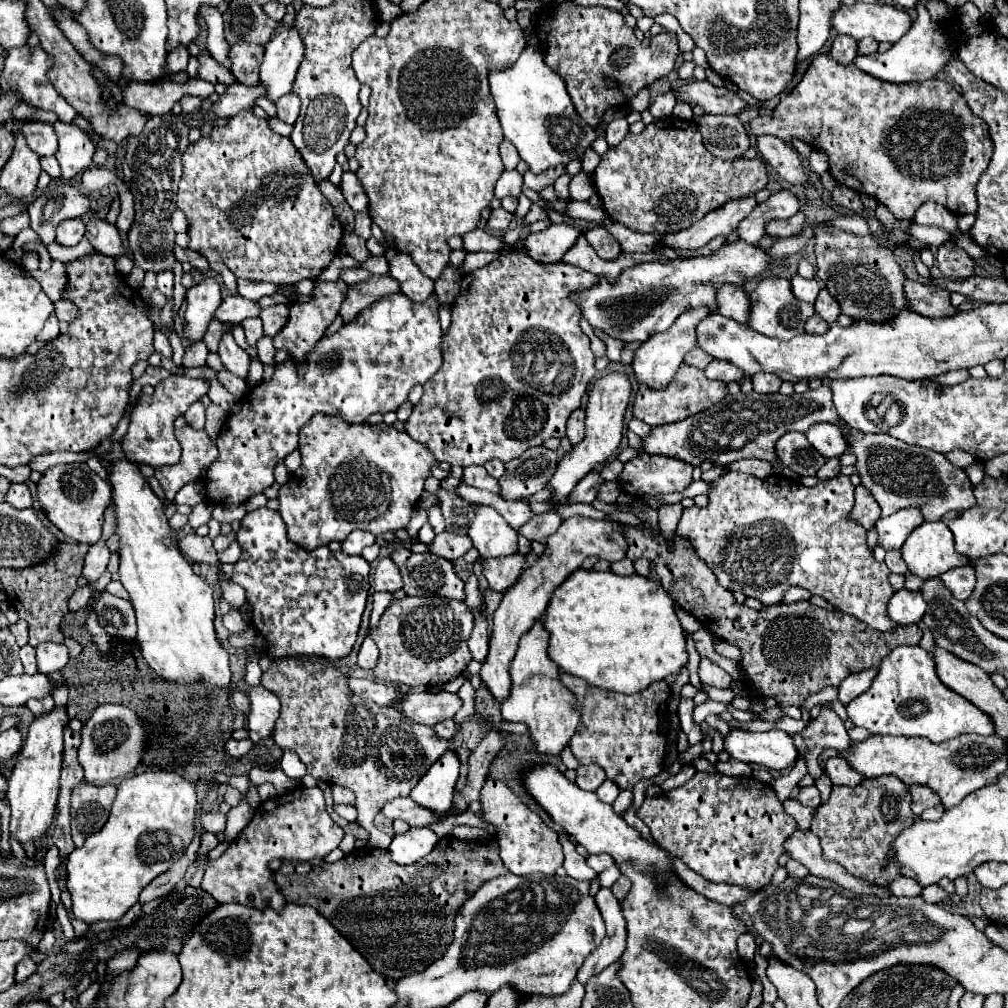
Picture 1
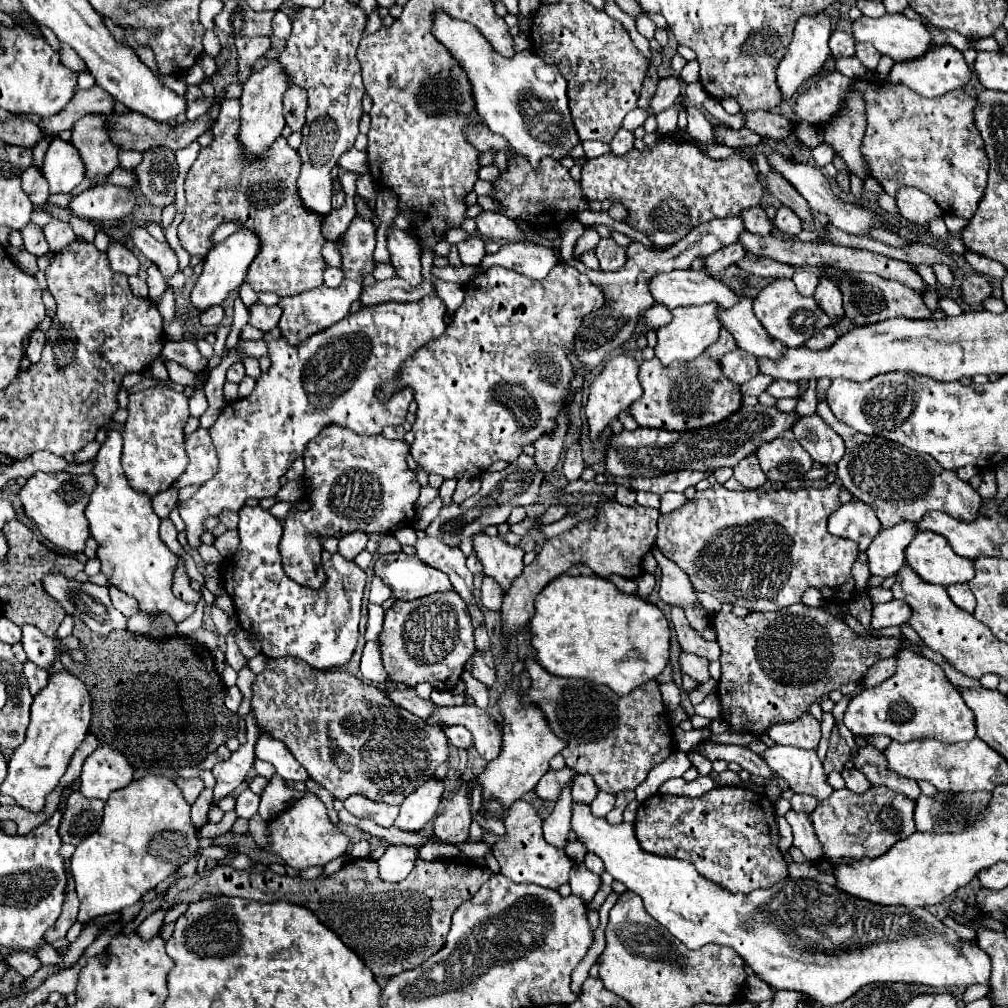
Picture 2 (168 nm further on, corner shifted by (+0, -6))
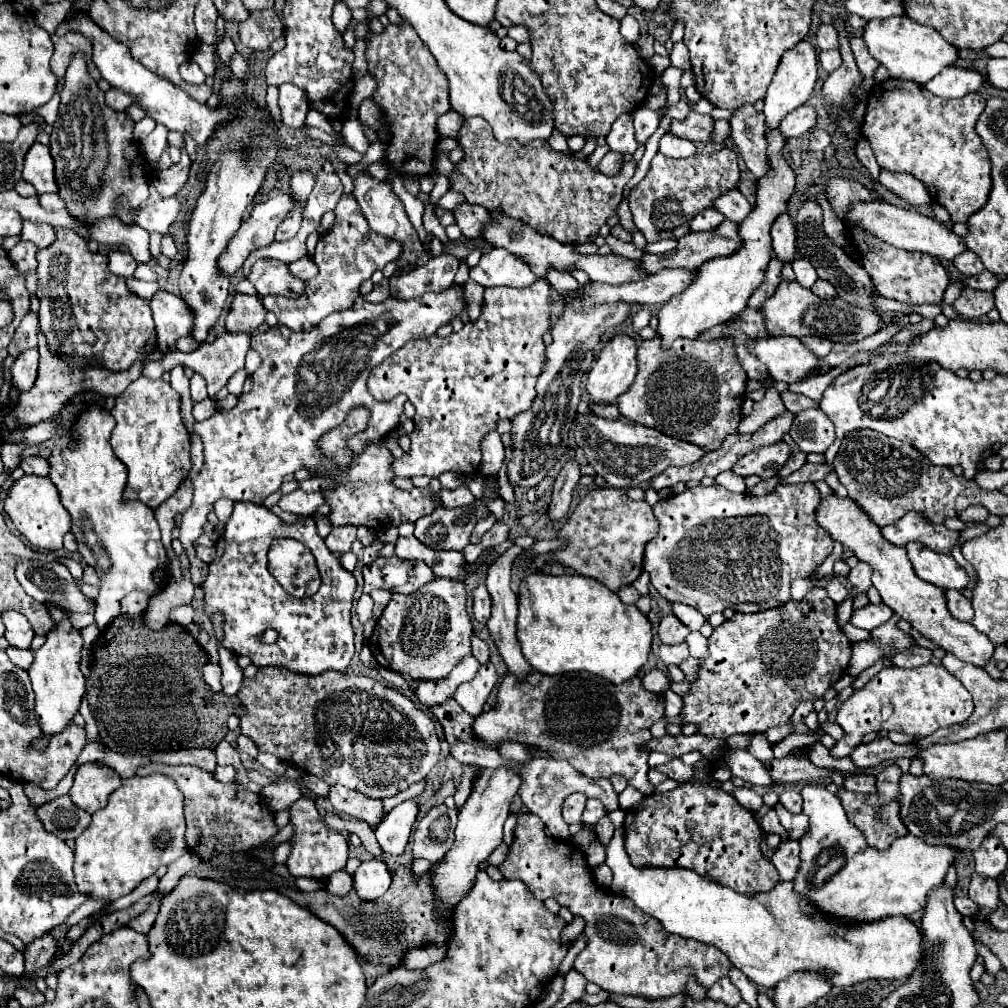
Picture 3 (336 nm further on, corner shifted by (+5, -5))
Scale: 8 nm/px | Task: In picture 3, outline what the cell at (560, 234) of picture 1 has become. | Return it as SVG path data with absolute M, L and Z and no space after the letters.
M493 248L481 256L479 264L471 268L471 278L481 286L513 286L525 288L531 286L537 276L525 260L505 252L503 248Z

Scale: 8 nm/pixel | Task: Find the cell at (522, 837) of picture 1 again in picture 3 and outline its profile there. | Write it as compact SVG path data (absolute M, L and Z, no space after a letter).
M519 812L515 816L515 840L509 846L507 858L499 870L505 880L523 880L535 898L557 898L561 906L571 908L575 916L585 920L587 946L575 958L573 968L589 982L595 982L611 994L661 1000L675 994L685 994L691 976L695 976L703 988L711 988L719 978L729 976L733 964L725 952L713 948L711 944L685 940L665 932L659 920L641 912L629 898L611 894L593 884L585 854L575 844L545 836L545 826L529 812Z

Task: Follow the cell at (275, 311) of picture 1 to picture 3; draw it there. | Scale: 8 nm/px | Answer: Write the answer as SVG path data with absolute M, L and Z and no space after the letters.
M235 294L231 310L227 314L225 328L229 332L237 332L237 330L255 332L265 322L265 314L267 314L267 310L257 296Z

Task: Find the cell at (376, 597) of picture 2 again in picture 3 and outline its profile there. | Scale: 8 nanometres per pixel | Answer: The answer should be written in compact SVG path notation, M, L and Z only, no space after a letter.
M361 594L361 598L357 600L357 616L361 622L371 618L371 608L373 608L373 598L369 594Z

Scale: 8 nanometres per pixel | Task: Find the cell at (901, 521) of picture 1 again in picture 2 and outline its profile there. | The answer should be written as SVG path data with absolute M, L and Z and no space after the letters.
M906 521L898 527L882 529L866 551L870 575L878 577L896 575L896 571L904 565L904 549L914 539L914 535L916 525L912 521Z

